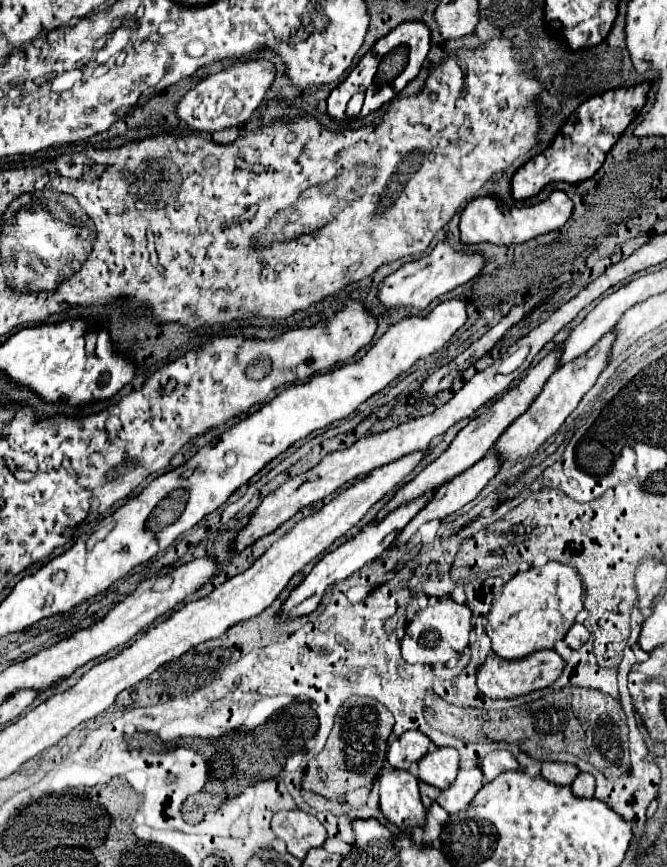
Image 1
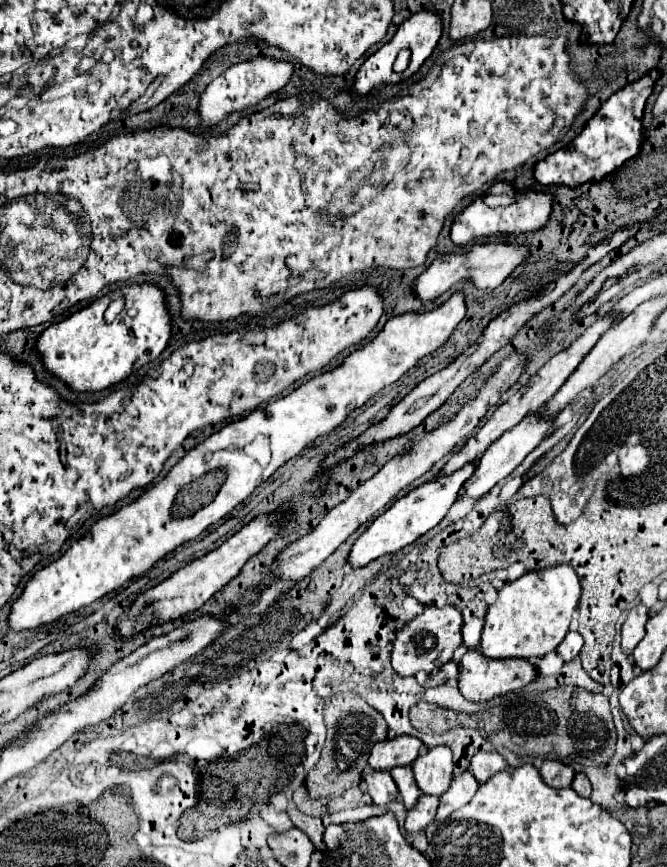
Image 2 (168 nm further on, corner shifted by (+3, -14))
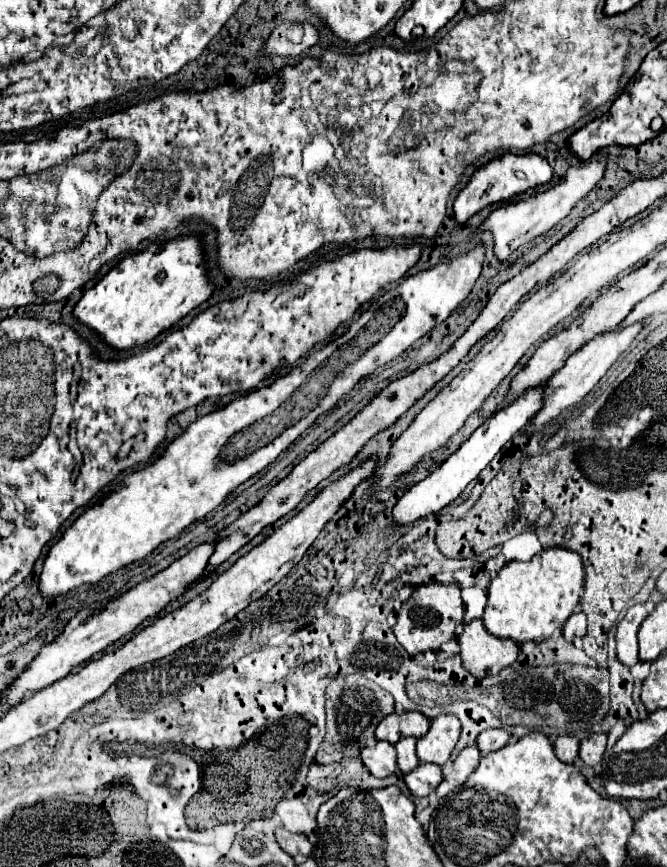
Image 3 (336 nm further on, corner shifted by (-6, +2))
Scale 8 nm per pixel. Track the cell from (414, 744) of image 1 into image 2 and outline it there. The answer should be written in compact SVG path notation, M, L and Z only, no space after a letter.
M399 736L391 740L377 742L369 756L369 766L373 770L393 770L397 766L411 766L419 752L423 748L423 742L413 736Z

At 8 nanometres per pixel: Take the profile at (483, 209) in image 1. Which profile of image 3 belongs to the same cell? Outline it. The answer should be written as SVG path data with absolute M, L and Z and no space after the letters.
M502 154L500 158L486 162L472 174L470 182L460 190L460 194L454 200L454 218L458 222L466 222L470 216L480 212L482 208L508 200L514 194L522 194L522 192L536 188L540 184L546 184L550 180L552 180L552 168L546 162L546 158L542 158L540 154L522 154L522 156Z

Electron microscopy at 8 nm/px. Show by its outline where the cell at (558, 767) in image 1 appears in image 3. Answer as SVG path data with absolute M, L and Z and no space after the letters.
M558 736L554 742L554 752L558 760L570 764L578 756L578 746L580 746L580 740L576 740L576 736Z

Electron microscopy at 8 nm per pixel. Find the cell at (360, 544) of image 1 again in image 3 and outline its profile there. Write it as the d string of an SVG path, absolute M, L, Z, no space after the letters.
M544 384L534 386L524 390L524 394L520 394L514 402L506 404L504 408L500 408L498 412L492 414L492 418L488 418L482 426L478 426L474 430L474 434L460 446L458 452L454 452L436 472L432 472L428 478L424 478L422 482L418 482L416 486L412 486L402 498L400 502L394 506L394 522L396 524L408 524L414 520L420 520L428 514L436 514L440 512L444 506L448 506L452 500L458 498L458 494L488 466L488 462L500 452L500 448L518 432L522 430L528 420L534 416L536 408L540 408L540 388L544 388Z

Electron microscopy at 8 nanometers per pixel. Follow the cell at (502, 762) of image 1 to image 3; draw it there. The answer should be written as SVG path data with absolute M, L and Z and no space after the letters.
M488 728L488 730L480 732L478 748L482 754L488 754L488 752L494 752L494 750L502 748L504 744L508 744L508 740L510 740L510 734L504 728Z

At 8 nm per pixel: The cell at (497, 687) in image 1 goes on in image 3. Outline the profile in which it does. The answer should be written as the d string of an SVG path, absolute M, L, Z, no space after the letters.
M470 620L456 636L460 644L460 658L474 676L498 674L518 658L518 644L514 640L492 636L482 620Z

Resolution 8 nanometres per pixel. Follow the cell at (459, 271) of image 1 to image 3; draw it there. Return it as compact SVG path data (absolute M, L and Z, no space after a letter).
M598 156L592 160L580 162L580 166L570 166L566 172L566 178L560 184L548 188L546 192L516 200L516 202L506 204L506 206L498 206L488 216L488 220L480 226L480 230L492 232L494 252L496 252L498 260L508 260L508 256L512 252L516 252L520 246L530 244L534 238L542 236L544 232L554 228L562 218L566 218L570 214L570 210L574 208L574 204L578 200L582 200L600 182L600 178L604 176L604 170L606 170L606 156Z

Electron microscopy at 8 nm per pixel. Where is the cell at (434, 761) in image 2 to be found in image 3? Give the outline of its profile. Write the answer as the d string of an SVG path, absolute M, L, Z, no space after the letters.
M440 714L430 720L430 730L416 742L416 754L420 762L430 762L438 766L446 764L458 742L458 736L460 720L456 720L454 714Z

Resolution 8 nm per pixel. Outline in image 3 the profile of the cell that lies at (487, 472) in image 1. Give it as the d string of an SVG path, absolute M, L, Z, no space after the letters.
M636 322L626 328L614 328L614 330L602 332L600 336L596 336L596 340L590 340L588 344L584 344L584 348L574 352L566 360L564 368L548 380L548 388L544 394L544 408L532 418L532 430L540 430L548 420L556 420L562 410L576 406L598 384L598 380L608 372L608 368L630 348L632 340L642 328L644 328L644 322Z

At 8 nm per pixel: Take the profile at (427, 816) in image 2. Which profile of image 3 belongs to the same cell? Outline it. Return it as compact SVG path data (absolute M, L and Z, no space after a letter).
M418 764L414 770L404 774L404 782L414 796L428 796L432 786L442 780L442 768L436 764Z

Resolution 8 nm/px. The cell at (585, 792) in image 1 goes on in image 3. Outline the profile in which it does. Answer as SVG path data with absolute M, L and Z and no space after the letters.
M592 734L592 736L584 738L580 742L580 758L588 766L596 766L602 760L602 756L604 756L606 740L608 740L608 734Z

